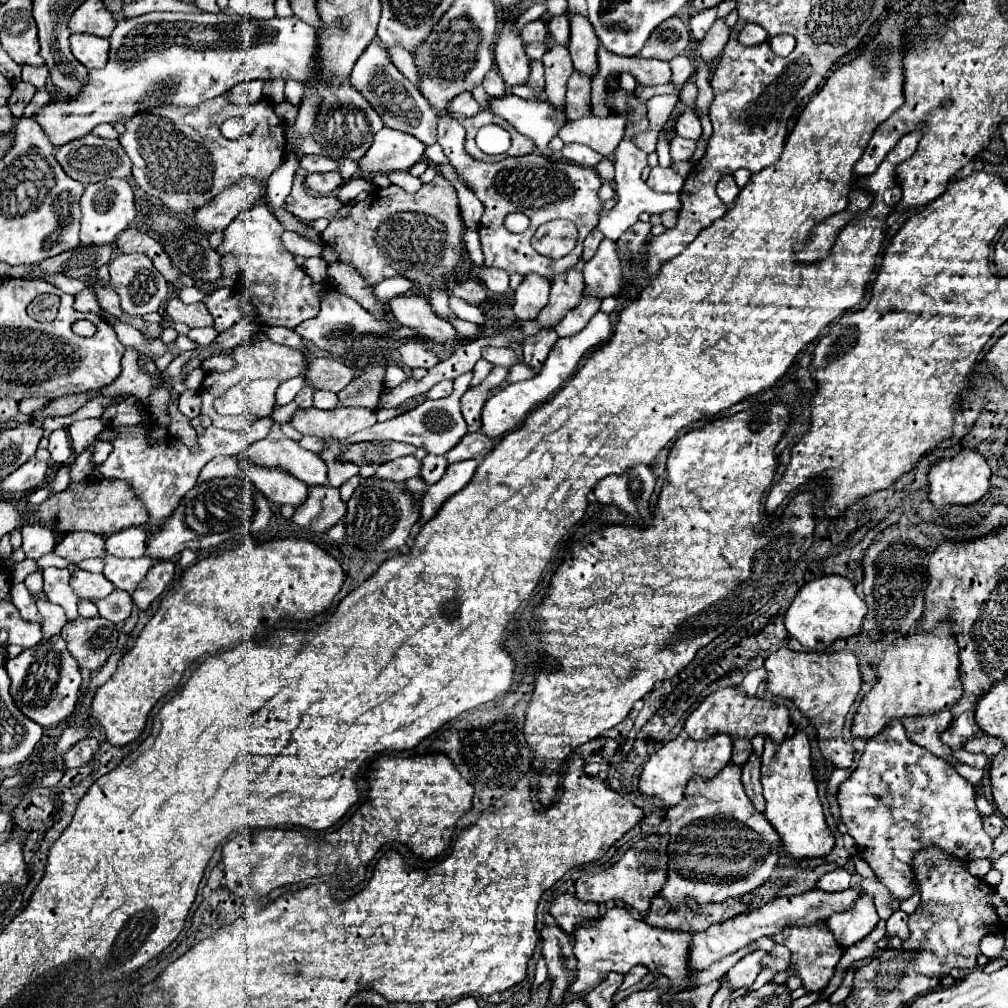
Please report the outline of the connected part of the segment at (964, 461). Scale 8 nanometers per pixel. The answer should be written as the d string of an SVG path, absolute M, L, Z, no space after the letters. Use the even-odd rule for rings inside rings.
M963 449L953 459L943 459L929 471L929 501L935 507L945 505L971 505L977 503L989 489L991 469L979 451Z

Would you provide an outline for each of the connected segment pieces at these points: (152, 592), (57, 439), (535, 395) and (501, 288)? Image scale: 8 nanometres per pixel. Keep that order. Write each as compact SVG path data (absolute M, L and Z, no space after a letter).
M159 561L155 563L149 573L145 575L145 579L139 583L139 587L131 593L133 605L143 611L147 609L159 595L165 593L165 589L169 587L171 579L175 573L175 565L171 561Z
M63 429L53 431L51 437L49 437L49 447L47 447L47 449L49 449L51 461L53 461L55 465L65 465L65 463L69 463L73 451L71 451L71 441L69 441L67 431L63 431Z
M599 311L599 313L589 321L589 325L587 325L581 333L577 333L577 335L573 335L573 337L557 339L557 343L553 345L551 353L547 355L547 359L545 359L541 371L539 371L533 379L507 385L505 389L499 389L493 397L487 399L487 403L485 403L485 407L483 407L483 415L481 415L481 423L483 423L483 425L481 425L481 431L483 431L487 437L491 437L491 439L499 439L499 437L505 435L507 431L519 427L519 425L523 423L523 419L531 413L531 409L535 409L537 405L545 403L553 393L557 393L557 391L565 385L565 381L567 381L569 377L573 377L575 367L577 367L577 363L581 361L581 357L583 357L591 347L599 345L601 341L607 341L609 337L611 337L611 319L609 319L607 313L601 313L601 311Z
M481 265L475 269L475 277L493 293L493 295L503 295L509 289L509 275L503 273L501 269L491 269L487 265Z

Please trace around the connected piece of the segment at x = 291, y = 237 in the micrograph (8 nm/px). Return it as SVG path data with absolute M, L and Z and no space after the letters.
M285 231L285 233L281 235L281 241L283 241L285 249L287 249L289 253L293 253L293 255L319 257L321 251L323 251L321 245L315 245L315 243L307 241L307 239L303 239L303 237L297 237L295 233L289 233L289 231Z

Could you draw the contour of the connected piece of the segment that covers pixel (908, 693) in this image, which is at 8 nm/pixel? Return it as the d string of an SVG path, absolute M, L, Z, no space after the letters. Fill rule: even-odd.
M945 621L931 633L915 631L913 635L899 639L895 645L887 647L877 667L877 677L877 683L863 697L859 711L855 713L855 721L851 727L853 739L875 739L895 719L949 711L963 695L963 683L959 679L957 641L951 633L951 625L947 625Z

